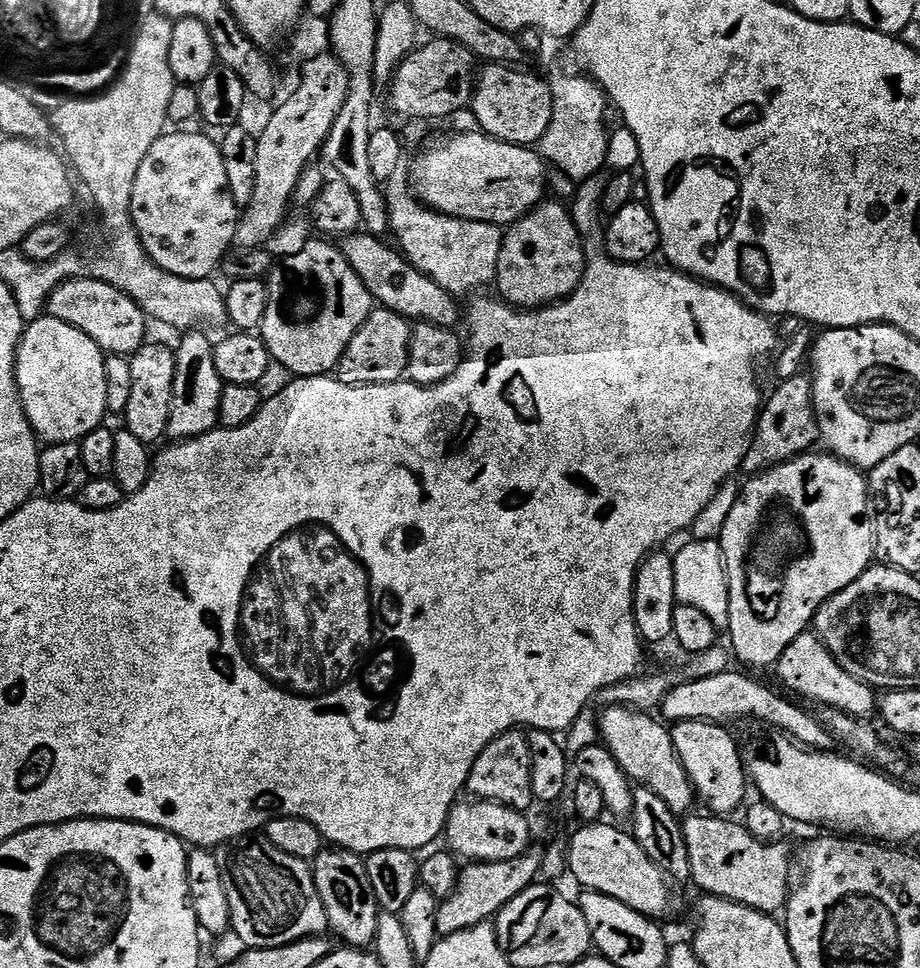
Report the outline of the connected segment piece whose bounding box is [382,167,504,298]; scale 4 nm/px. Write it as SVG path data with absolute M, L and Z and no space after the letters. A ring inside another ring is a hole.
M403 167L394 170L389 180L383 181L382 191L388 207L388 226L404 259L419 272L425 272L442 290L463 298L475 288L493 283L498 270L498 254L502 254L504 232L499 224L477 220L463 220L457 216L444 216L420 203L410 189Z

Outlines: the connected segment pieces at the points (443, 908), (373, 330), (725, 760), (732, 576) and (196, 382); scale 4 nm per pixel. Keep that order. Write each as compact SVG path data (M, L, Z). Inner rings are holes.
M529 850L523 852L518 858L510 858L506 862L468 862L461 867L456 883L448 897L439 901L440 909L436 915L436 934L443 938L466 930L470 926L476 926L495 917L502 911L506 902L518 898L522 890L526 890L537 883L542 866L543 851Z
M373 307L372 312L362 322L358 334L350 338L350 346L342 354L336 368L335 379L350 386L359 384L399 384L408 371L408 355L412 341L412 324L404 316L391 312L388 308Z
M682 720L675 725L672 741L676 756L682 762L686 774L696 791L699 803L705 804L709 813L721 818L739 813L745 803L744 791L750 788L750 780L742 759L741 749L736 748L732 736L708 736L709 725L702 720ZM744 800L744 801L743 801ZM740 803L741 808L740 808ZM740 808L740 809L739 809Z
M805 454L795 456L793 460L787 460L784 464L777 464L769 468L767 472L753 475L748 485L740 488L740 497L734 502L734 510L730 510L730 518L726 518L726 526L722 526L722 534L719 536L720 548L724 552L724 565L728 575L730 586L730 622L726 629L726 635L732 639L732 648L736 656L749 669L768 668L771 669L782 658L786 646L794 642L804 632L809 631L810 625L815 621L816 612L834 594L846 590L850 582L854 582L867 568L873 567L876 554L876 537L874 535L874 524L870 519L870 493L865 473L853 464L847 464L845 460L839 460L831 454L824 456L812 456L816 454Z
M188 330L183 333L180 345L175 345L176 373L174 390L170 402L167 439L172 442L193 440L207 432L212 432L220 422L220 403L224 384L214 366L213 337L208 337L204 330Z

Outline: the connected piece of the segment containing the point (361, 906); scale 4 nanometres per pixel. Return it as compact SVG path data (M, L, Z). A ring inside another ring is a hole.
M328 846L310 864L331 935L337 941L340 939L341 945L357 950L375 945L378 918L382 911L380 903L376 901L374 886L370 886L370 874L366 874L364 861L363 855L348 852L339 846Z

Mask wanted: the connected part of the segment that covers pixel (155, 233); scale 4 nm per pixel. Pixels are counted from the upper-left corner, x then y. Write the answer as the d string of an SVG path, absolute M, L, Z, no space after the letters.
M171 132L157 138L154 146L150 146L150 154L142 158L142 166L138 166L132 195L132 221L142 246L159 268L178 278L206 280L213 275L212 271L215 273L219 269L223 256L236 243L236 223L240 220L241 209L236 207L230 194L219 143L200 132L192 132L189 136Z

